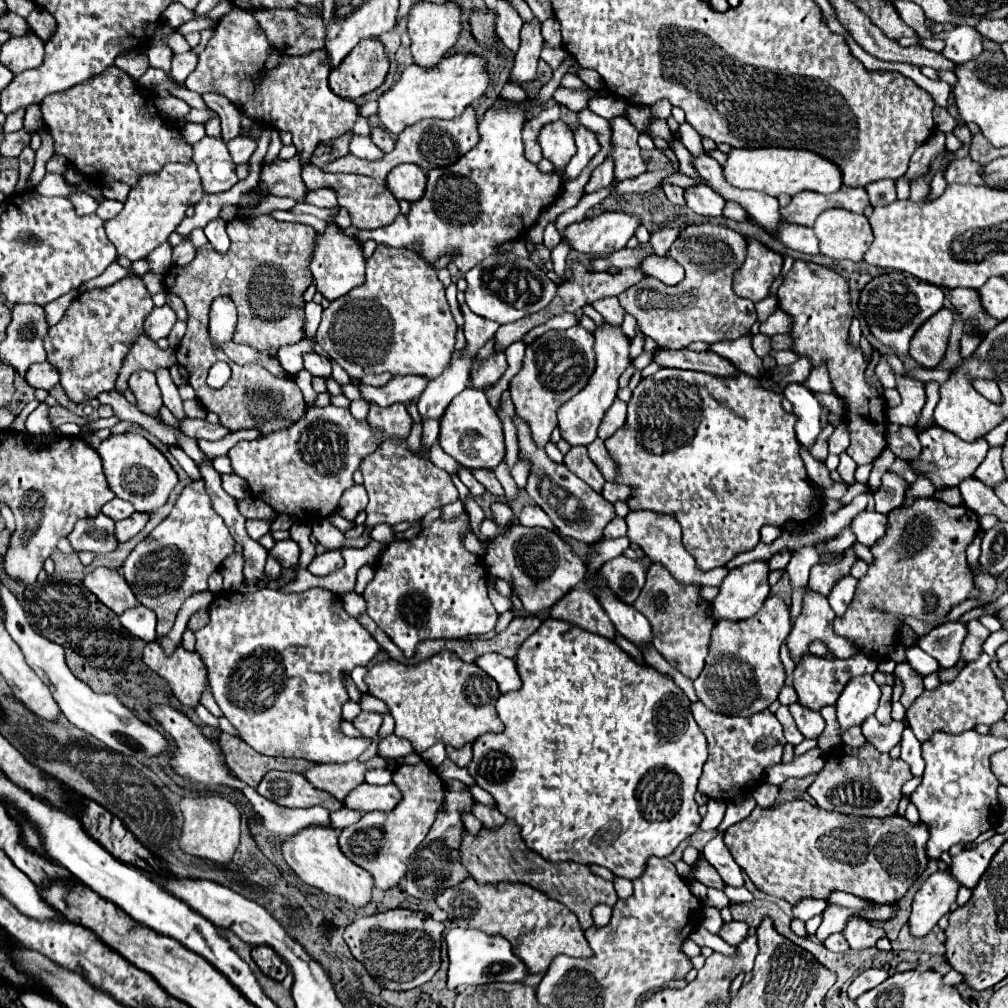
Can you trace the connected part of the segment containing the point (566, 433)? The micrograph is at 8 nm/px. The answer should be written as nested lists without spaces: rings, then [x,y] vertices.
[[[606,324],[604,328],[596,328],[594,338],[596,338],[596,344],[594,344],[594,350],[596,350],[596,370],[594,370],[594,374],[590,376],[590,380],[588,380],[584,390],[580,390],[574,398],[570,398],[566,404],[562,404],[558,408],[560,436],[570,446],[588,446],[590,442],[596,440],[596,430],[600,426],[600,420],[602,420],[604,412],[616,400],[618,376],[630,366],[630,356],[628,356],[630,338],[626,338],[620,328],[614,328],[614,326]]]

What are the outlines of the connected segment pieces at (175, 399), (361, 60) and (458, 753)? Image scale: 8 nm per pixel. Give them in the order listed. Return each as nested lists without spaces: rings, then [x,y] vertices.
[[[160,368],[156,370],[156,378],[158,378],[158,386],[162,390],[162,400],[164,400],[164,406],[176,416],[176,418],[186,418],[184,410],[182,410],[182,398],[178,394],[178,388],[176,384],[172,382],[170,378],[170,372]]]
[[[362,40],[338,68],[330,70],[330,88],[346,100],[364,96],[382,86],[390,68],[384,44],[380,40]]]
[[[466,744],[462,750],[458,748],[452,748],[452,746],[446,746],[446,752],[448,752],[448,758],[456,764],[456,766],[468,766],[468,762],[472,760],[472,744]]]

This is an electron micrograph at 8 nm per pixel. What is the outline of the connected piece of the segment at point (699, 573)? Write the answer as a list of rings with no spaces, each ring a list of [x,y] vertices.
[[[646,510],[640,512],[630,512],[626,516],[626,524],[628,524],[628,538],[630,542],[636,542],[644,554],[648,554],[648,558],[652,562],[662,564],[680,584],[698,584],[698,586],[720,586],[720,582],[726,578],[728,570],[722,568],[714,568],[714,570],[700,570],[694,562],[694,558],[686,552],[684,544],[682,544],[682,530],[680,524],[670,518],[670,516],[662,516],[662,514],[652,514]]]

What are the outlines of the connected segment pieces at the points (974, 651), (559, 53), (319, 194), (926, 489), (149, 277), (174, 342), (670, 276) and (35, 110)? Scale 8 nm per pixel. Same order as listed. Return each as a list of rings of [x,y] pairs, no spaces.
[[[970,620],[966,624],[966,630],[968,630],[968,634],[966,634],[964,642],[962,642],[962,652],[960,654],[962,654],[964,662],[972,662],[982,654],[982,644],[990,636],[990,630],[984,628],[978,620]]]
[[[544,46],[541,50],[540,58],[546,64],[550,64],[552,70],[558,70],[560,64],[562,64],[562,60],[566,58],[566,52],[562,48],[548,48],[548,46]]]
[[[322,188],[322,190],[312,190],[306,194],[306,202],[320,206],[320,208],[334,208],[336,204],[336,194],[330,188]]]
[[[918,478],[908,490],[906,490],[906,500],[904,500],[904,506],[910,506],[916,498],[928,498],[932,496],[932,486],[926,478]]]
[[[148,272],[148,274],[146,274],[142,280],[144,280],[144,284],[148,286],[150,294],[156,294],[156,292],[162,292],[162,290],[164,290],[162,276],[158,276],[158,274],[152,274],[152,272]]]
[[[178,320],[176,324],[173,326],[173,329],[169,333],[167,339],[170,344],[170,347],[177,348],[180,344],[181,339],[183,338],[186,332],[187,324]]]
[[[656,254],[648,256],[640,264],[640,268],[646,274],[650,274],[650,276],[658,278],[660,282],[664,282],[666,286],[674,286],[684,278],[684,268],[674,258],[668,258],[668,256],[656,256]]]
[[[28,106],[26,116],[24,116],[23,128],[28,133],[38,132],[44,126],[40,106]]]

